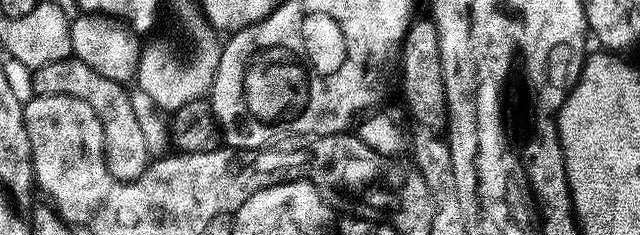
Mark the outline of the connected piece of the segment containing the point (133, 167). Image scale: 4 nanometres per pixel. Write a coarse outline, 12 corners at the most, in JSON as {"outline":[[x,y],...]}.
{"outline":[[78,59],[35,69],[41,96],[82,98],[119,180],[147,170],[130,92]]}

